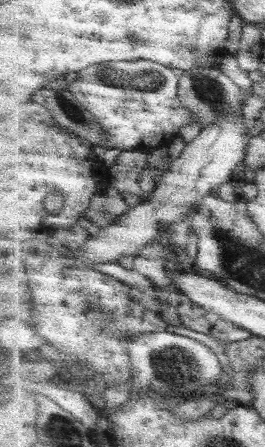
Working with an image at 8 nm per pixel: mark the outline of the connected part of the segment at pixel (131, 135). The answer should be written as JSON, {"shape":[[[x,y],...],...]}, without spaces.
{"shape":[[[105,61],[80,72],[77,82],[70,86],[81,101],[105,128],[104,146],[122,151],[147,151],[169,146],[181,128],[198,122],[196,116],[183,106],[179,96],[181,77],[175,70],[155,61]]]}

